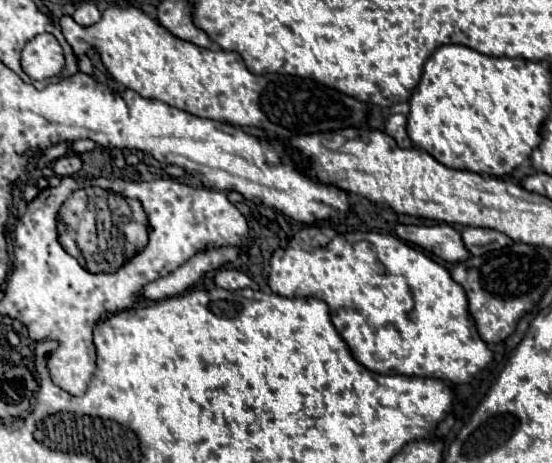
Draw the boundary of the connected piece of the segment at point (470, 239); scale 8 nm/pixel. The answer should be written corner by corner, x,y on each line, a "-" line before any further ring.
466,227
460,235
462,235
462,241
464,241
466,249
472,255
484,255
486,251
500,249
500,247
506,247
506,245
514,243
504,233
494,231
494,229
482,229
482,227

